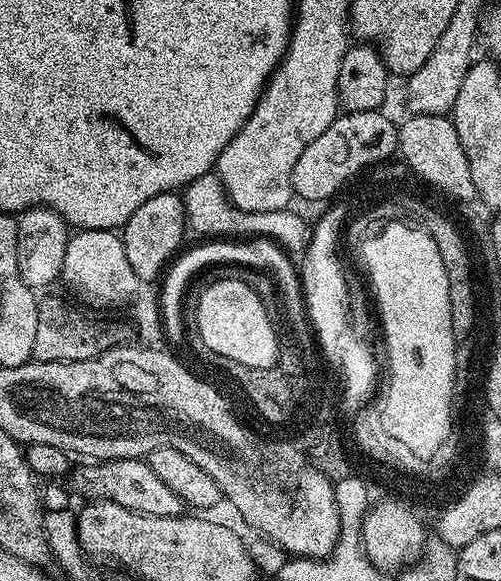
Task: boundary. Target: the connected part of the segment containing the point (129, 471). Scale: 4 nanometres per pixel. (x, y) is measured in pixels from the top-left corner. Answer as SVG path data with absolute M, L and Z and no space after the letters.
M109 459L106 461L91 461L83 471L83 499L107 500L116 502L124 509L135 514L149 517L173 517L182 515L185 504L173 489L169 489L157 473L143 459Z

